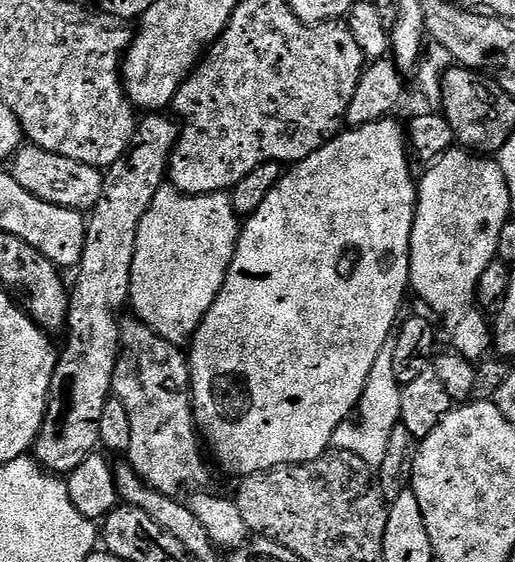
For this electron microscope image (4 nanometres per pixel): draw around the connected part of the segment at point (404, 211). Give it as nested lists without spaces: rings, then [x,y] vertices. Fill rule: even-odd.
[[[387,117],[361,127],[341,130],[325,147],[295,164],[283,175],[266,196],[266,201],[262,201],[262,206],[247,216],[239,228],[239,239],[228,276],[202,325],[198,325],[190,340],[192,351],[187,352],[188,366],[192,369],[192,409],[196,413],[196,426],[203,442],[212,446],[217,461],[226,470],[233,471],[236,477],[257,475],[259,471],[269,471],[285,463],[314,461],[325,454],[332,447],[334,429],[338,429],[338,425],[342,425],[342,421],[359,407],[370,371],[374,369],[374,361],[378,361],[382,349],[389,346],[390,336],[401,318],[400,306],[404,303],[404,294],[410,291],[410,237],[418,198],[418,183],[414,175],[412,179],[412,171],[408,168],[410,152],[406,131],[394,120]]]

